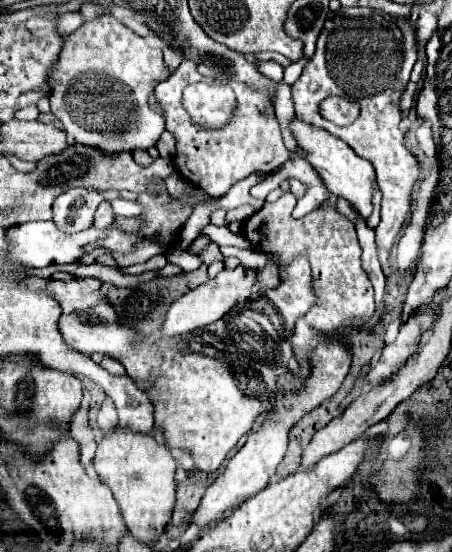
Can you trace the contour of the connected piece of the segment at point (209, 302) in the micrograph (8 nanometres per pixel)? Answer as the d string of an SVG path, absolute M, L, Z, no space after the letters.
M237 266L235 270L223 268L217 274L217 278L207 280L205 284L189 290L187 294L183 294L181 298L177 298L171 304L169 314L165 318L165 324L161 326L161 334L163 336L181 336L181 334L187 334L195 328L207 326L207 324L223 318L235 304L249 298L253 286L257 286L257 270L251 270L251 268L245 268L245 266Z

